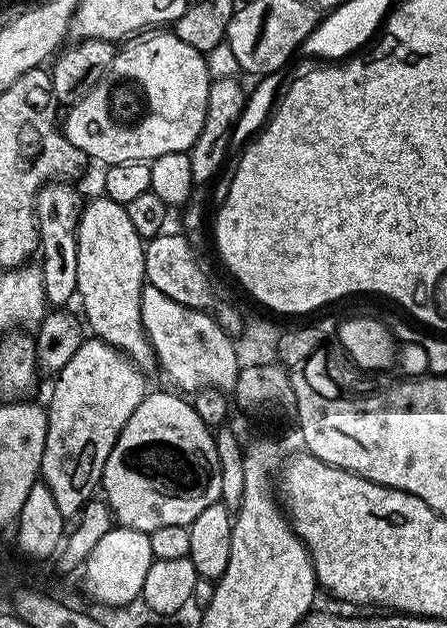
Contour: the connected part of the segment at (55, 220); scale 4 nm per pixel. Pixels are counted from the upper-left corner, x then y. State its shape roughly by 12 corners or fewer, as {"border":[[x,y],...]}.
{"border":[[68,182],[36,196],[44,299],[77,295],[82,199]]}

